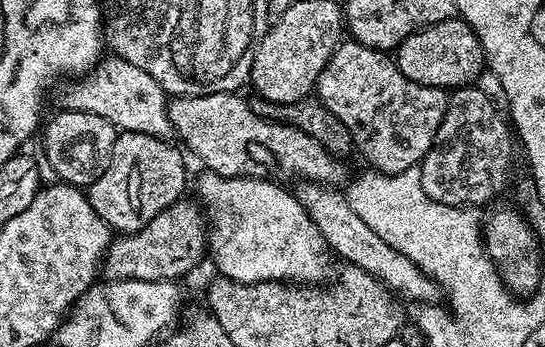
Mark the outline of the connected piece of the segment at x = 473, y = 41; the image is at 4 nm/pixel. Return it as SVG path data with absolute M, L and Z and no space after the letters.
M455 17L409 35L396 49L396 62L408 81L453 89L469 87L477 80L486 67L486 54L474 30L461 17Z

